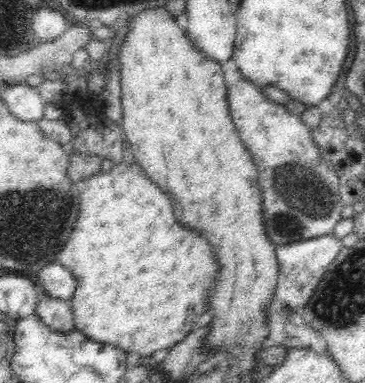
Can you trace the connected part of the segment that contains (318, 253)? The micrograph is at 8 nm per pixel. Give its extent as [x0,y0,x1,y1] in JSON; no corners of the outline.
[275,231,344,310]

